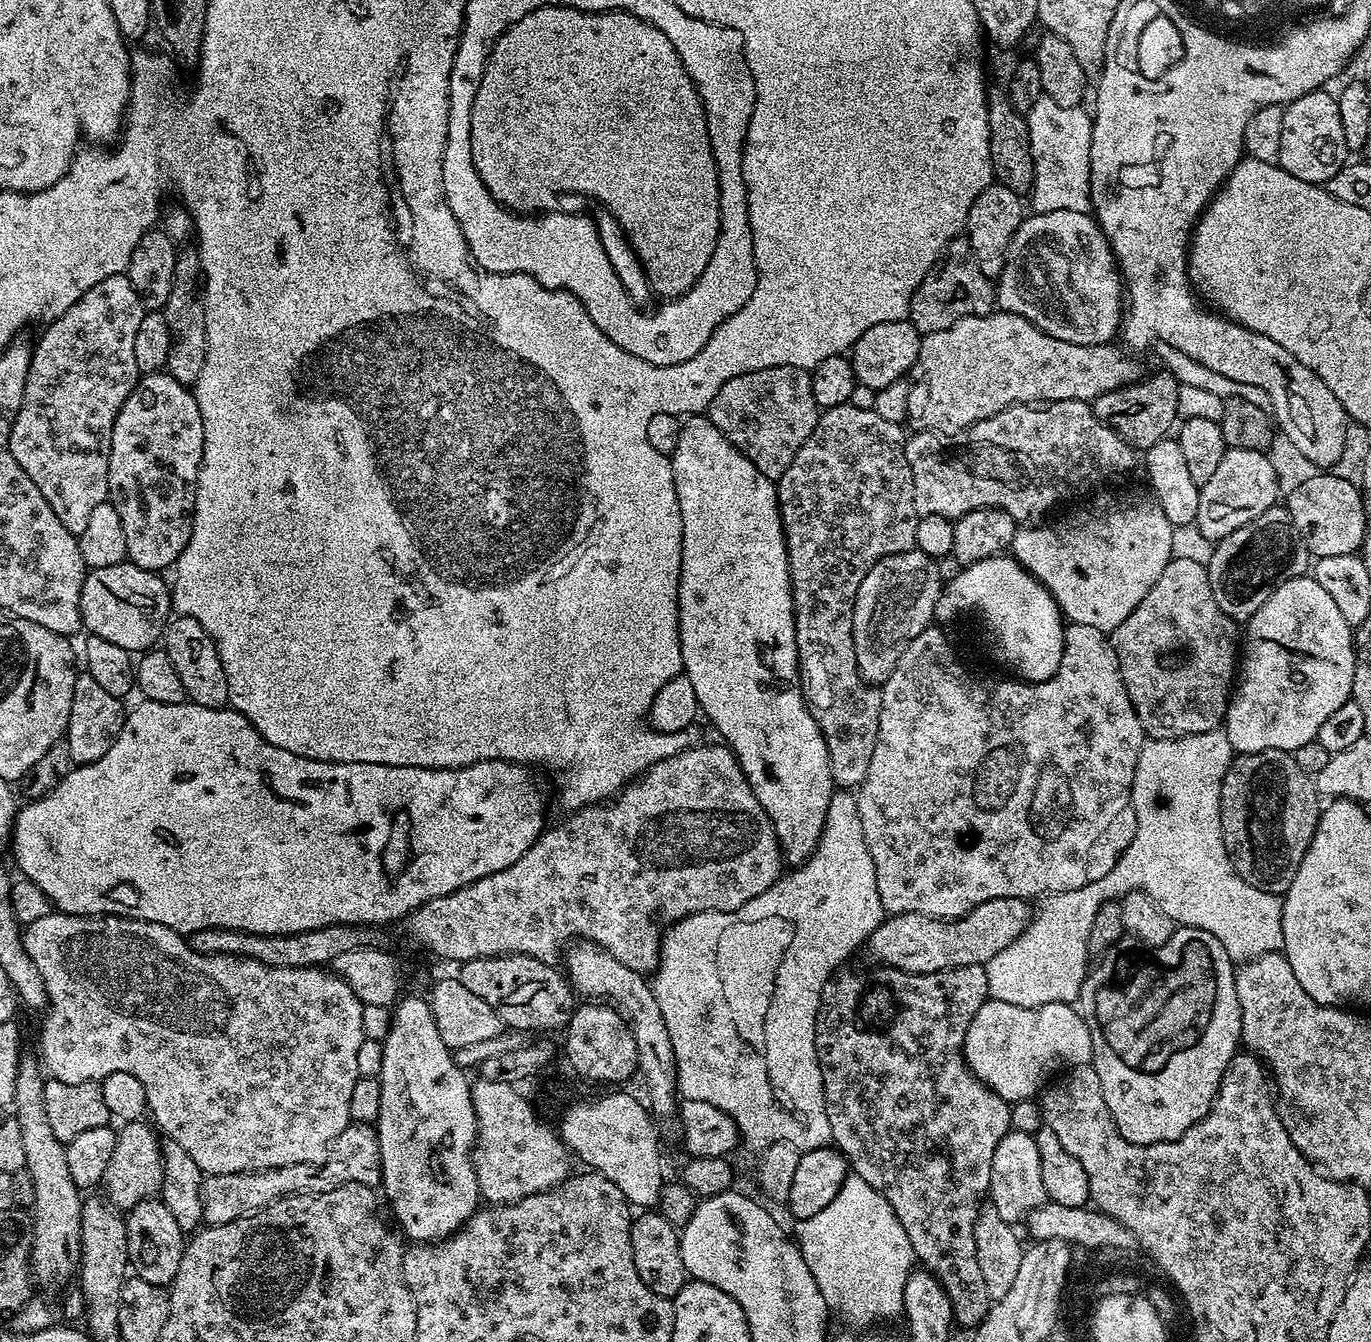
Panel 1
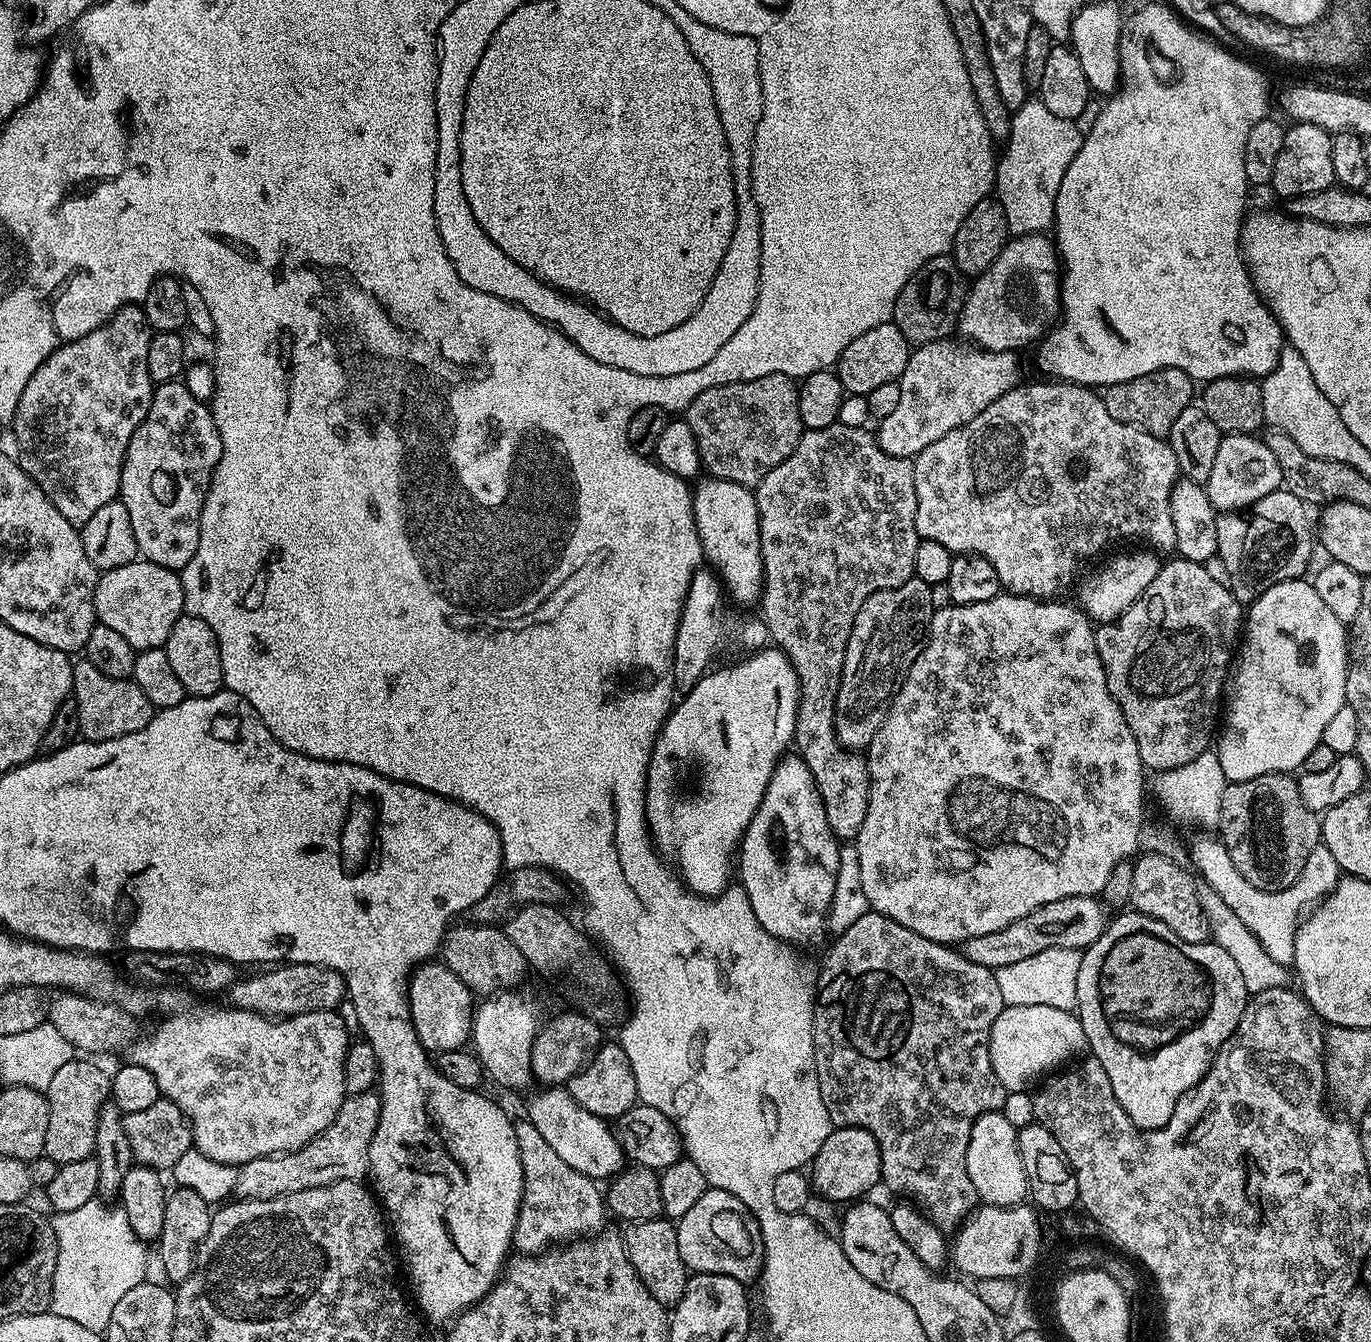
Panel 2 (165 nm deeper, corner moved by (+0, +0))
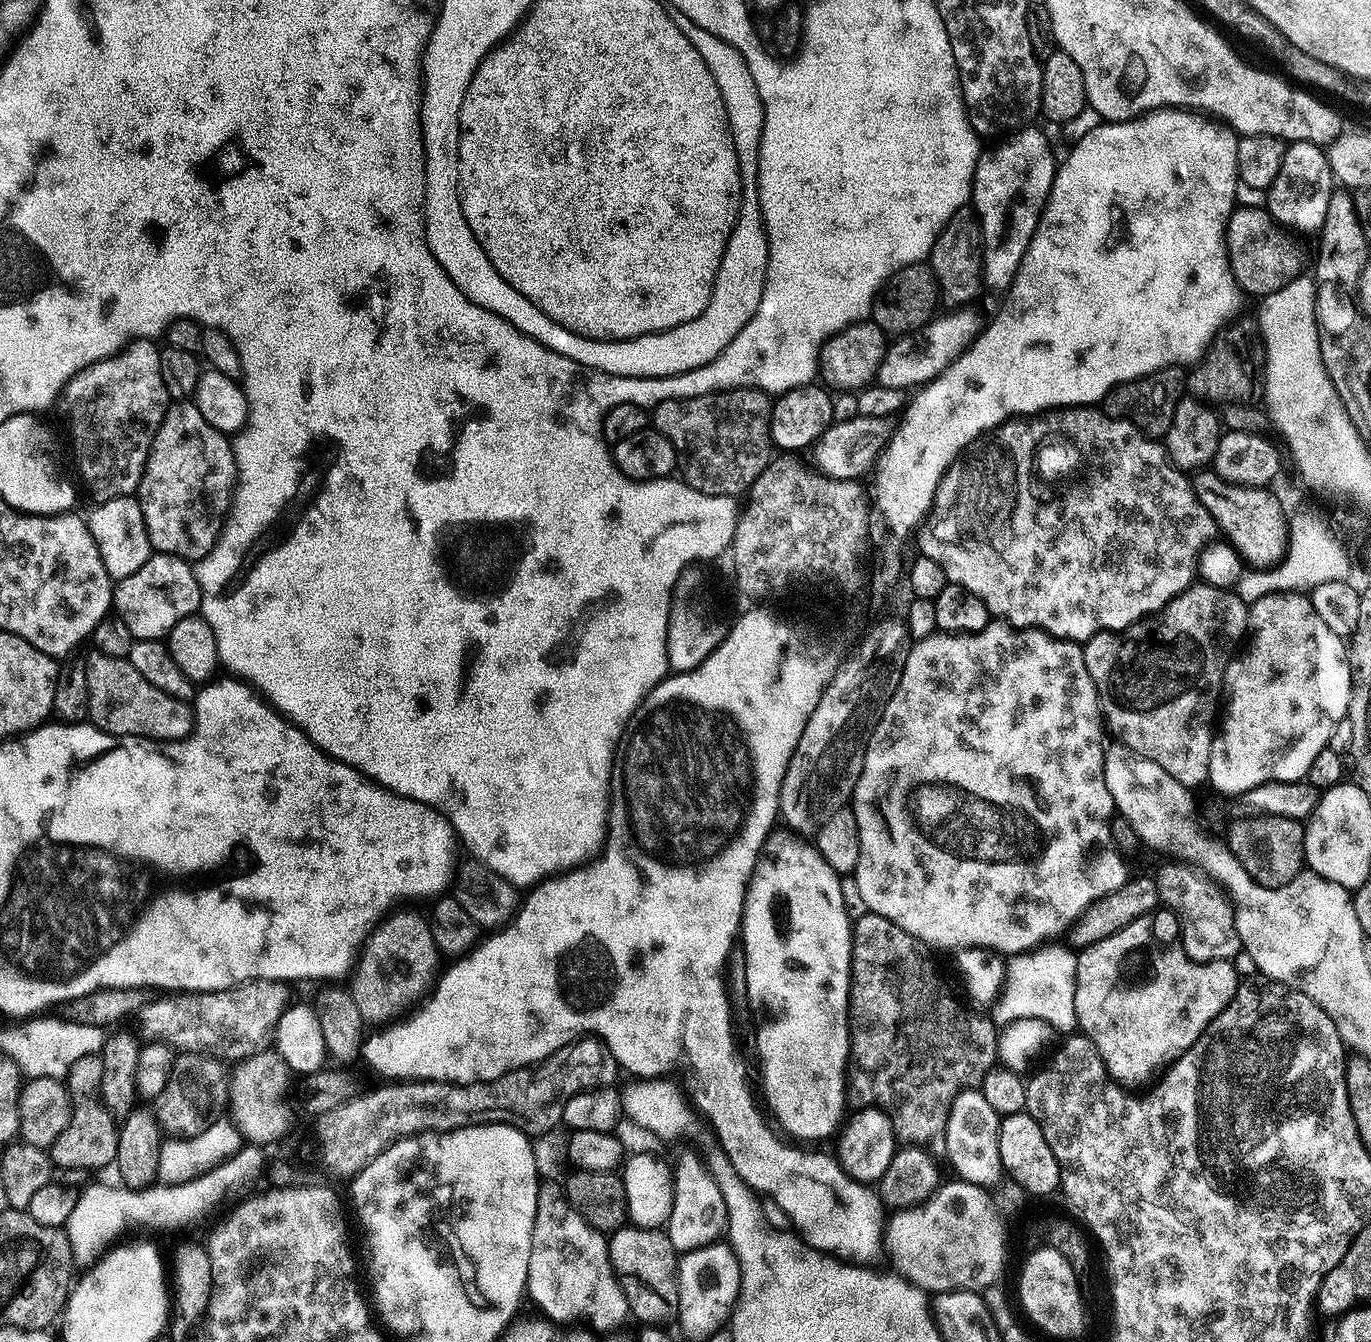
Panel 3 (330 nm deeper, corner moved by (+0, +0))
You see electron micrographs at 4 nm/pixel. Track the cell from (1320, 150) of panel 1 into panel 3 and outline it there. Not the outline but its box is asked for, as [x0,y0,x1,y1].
[1266,140,1334,230]

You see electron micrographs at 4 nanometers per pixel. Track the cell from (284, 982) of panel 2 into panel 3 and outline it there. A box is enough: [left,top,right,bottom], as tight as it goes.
[138,980,290,1062]

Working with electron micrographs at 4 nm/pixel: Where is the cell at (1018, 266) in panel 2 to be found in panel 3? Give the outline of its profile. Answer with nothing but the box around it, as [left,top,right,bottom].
[877,306,984,391]

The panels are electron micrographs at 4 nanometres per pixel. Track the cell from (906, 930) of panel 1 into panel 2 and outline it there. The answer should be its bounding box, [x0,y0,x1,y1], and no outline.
[962,896,1110,970]

